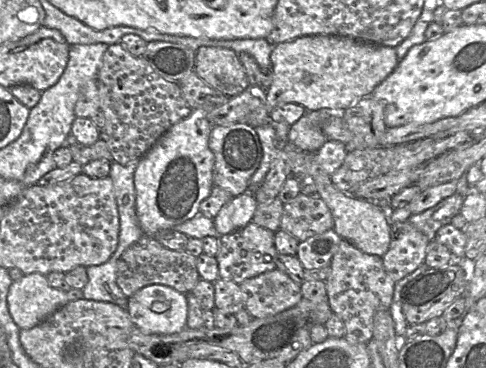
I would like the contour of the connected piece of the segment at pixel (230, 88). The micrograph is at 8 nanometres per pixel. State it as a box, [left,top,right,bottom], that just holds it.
[195,47,250,98]

